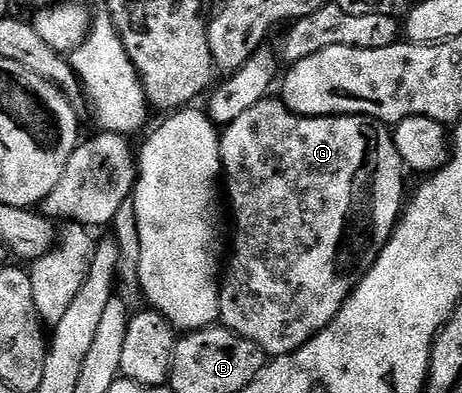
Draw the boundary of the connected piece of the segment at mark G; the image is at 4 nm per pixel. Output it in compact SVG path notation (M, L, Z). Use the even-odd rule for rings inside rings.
M264 100L253 104L253 108L249 108L249 112L241 112L241 116L237 116L237 120L233 120L222 131L219 147L221 148L221 160L223 161L223 173L221 175L222 181L225 183L225 202L231 205L231 218L235 221L235 255L231 259L226 259L225 273L221 278L221 285L219 287L219 322L223 329L233 331L237 336L241 336L245 340L249 340L253 344L257 344L257 348L261 348L264 355L278 356L280 354L292 354L295 350L299 350L315 335L322 332L322 330L329 325L337 316L337 312L347 302L347 297L354 292L359 281L366 276L367 269L371 267L371 263L377 260L381 247L384 246L391 239L392 232L395 231L395 226L399 222L399 216L403 213L403 207L405 205L405 194L403 198L403 174L405 175L405 167L401 156L397 152L395 147L395 140L392 131L388 129L382 122L376 122L374 118L364 118L361 114L340 114L338 116L332 116L330 118L307 118L304 114L295 114L284 106L282 101Z

